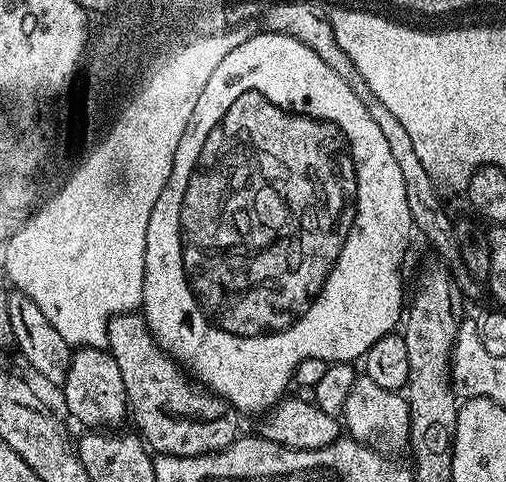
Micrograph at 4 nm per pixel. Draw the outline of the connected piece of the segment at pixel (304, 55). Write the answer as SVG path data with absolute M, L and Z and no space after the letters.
M268 30L258 31L250 40L243 42L243 46L235 46L235 50L231 50L231 54L227 54L227 58L223 58L223 62L219 62L215 74L211 74L211 78L207 78L207 86L203 86L203 94L199 94L199 102L195 102L195 114L191 114L191 122L187 122L187 130L183 134L183 138L179 138L179 150L175 150L171 178L167 182L163 194L159 194L159 202L155 202L155 210L151 210L151 222L147 222L147 250L145 251L143 298L141 299L140 311L145 317L151 334L157 339L157 344L162 350L169 353L182 368L192 373L196 383L204 386L212 395L220 396L232 408L237 409L238 413L257 412L256 414L264 414L272 410L290 391L293 384L293 372L299 366L299 362L303 362L307 358L319 358L330 362L360 361L365 352L371 350L371 346L375 346L375 342L379 342L379 338L390 335L396 329L393 327L396 324L398 327L402 323L403 305L407 300L407 292L405 296L404 290L401 289L400 268L401 263L405 260L405 251L409 248L409 235L414 235L414 232L410 207L407 206L402 171L399 170L398 163L395 162L391 154L389 143L383 138L383 133L379 130L378 123L368 112L364 100L355 94L351 86L331 66L327 66L327 63L323 62L323 58L315 50L311 50L303 42L283 33Z

